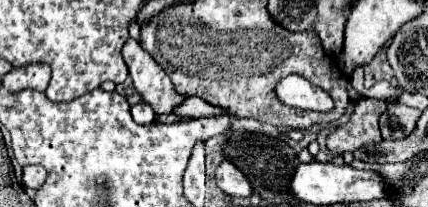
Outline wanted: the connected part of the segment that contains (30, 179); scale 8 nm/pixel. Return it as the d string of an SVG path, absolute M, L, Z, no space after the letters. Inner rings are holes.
M26 166L22 170L22 182L26 188L38 190L46 180L46 170L42 166Z

